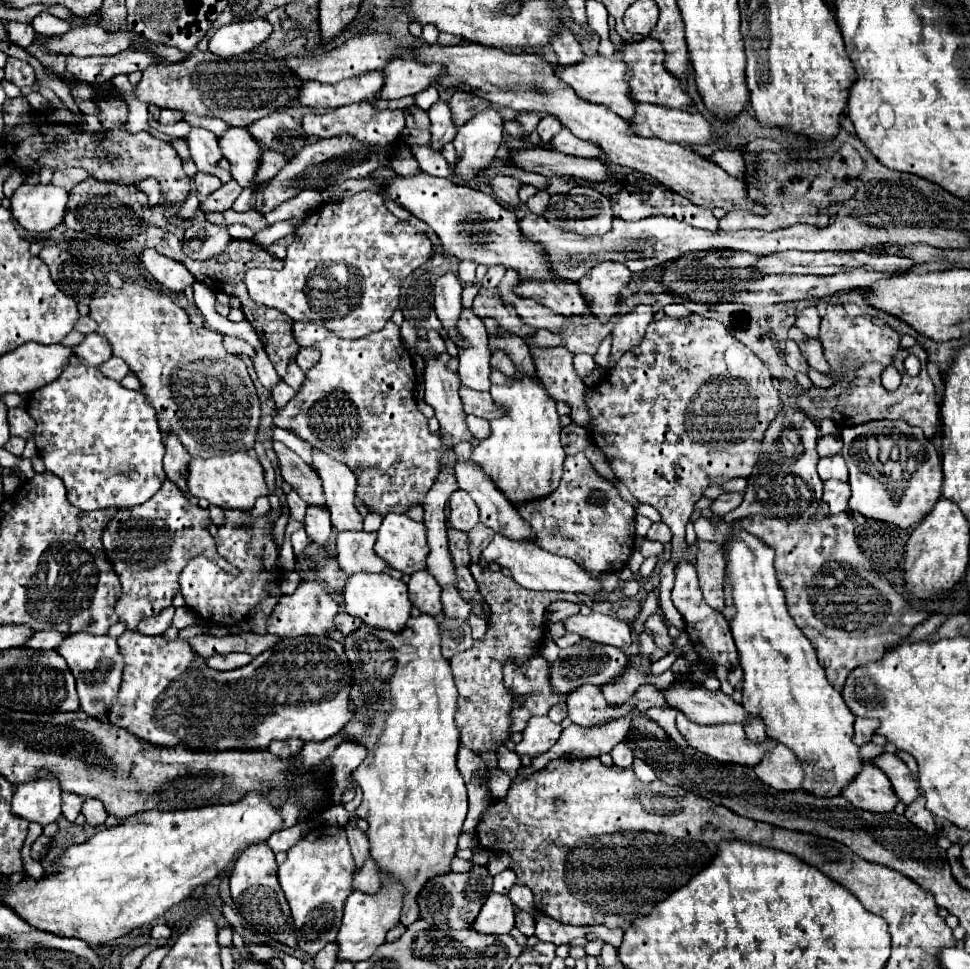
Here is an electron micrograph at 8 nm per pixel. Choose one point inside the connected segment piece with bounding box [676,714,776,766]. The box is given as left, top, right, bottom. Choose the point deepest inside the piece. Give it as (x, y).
(724, 742)

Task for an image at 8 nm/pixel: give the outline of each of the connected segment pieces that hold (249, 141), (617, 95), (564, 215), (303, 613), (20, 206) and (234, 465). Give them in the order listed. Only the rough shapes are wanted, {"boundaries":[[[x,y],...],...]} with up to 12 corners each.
{"boundaries":[[[246,128],[220,138],[232,178],[252,186],[262,148]],[[598,54],[556,76],[594,104],[632,118],[622,60]],[[576,186],[554,194],[552,224],[582,236],[612,228],[610,200]],[[320,582],[280,596],[274,636],[326,636],[338,604]],[[22,184],[10,198],[12,216],[30,232],[56,228],[68,192]],[[244,452],[190,462],[194,498],[252,510],[268,496],[262,466]]]}

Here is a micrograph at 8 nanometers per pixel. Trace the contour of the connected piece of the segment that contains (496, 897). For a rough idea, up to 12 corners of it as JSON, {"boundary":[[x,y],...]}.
{"boundary":[[492,892],[470,926],[506,934],[514,928],[508,896]]}

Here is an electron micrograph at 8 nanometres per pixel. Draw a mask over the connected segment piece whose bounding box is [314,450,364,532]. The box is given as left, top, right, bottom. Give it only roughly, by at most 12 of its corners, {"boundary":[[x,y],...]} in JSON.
{"boundary":[[322,450],[314,468],[324,484],[332,526],[362,530],[356,478]]}

